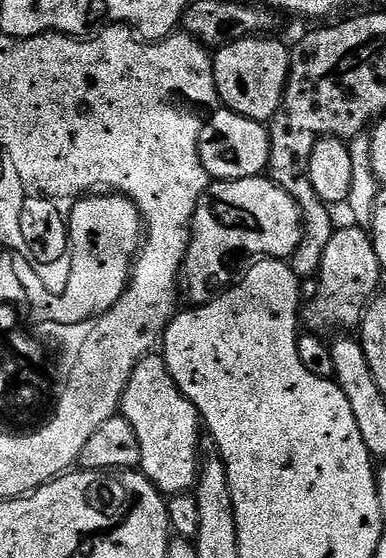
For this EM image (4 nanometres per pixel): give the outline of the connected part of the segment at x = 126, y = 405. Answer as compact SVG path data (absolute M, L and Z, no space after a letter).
M144 355L135 366L123 391L121 415L133 426L141 446L138 471L164 497L170 498L191 492L199 478L201 417L193 402L186 400L173 382L162 355L151 355Z

